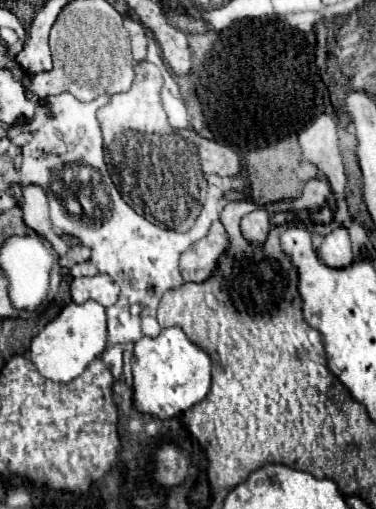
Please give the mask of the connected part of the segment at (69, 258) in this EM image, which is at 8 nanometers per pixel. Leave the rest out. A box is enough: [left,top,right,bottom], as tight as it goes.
[61,245,91,267]

